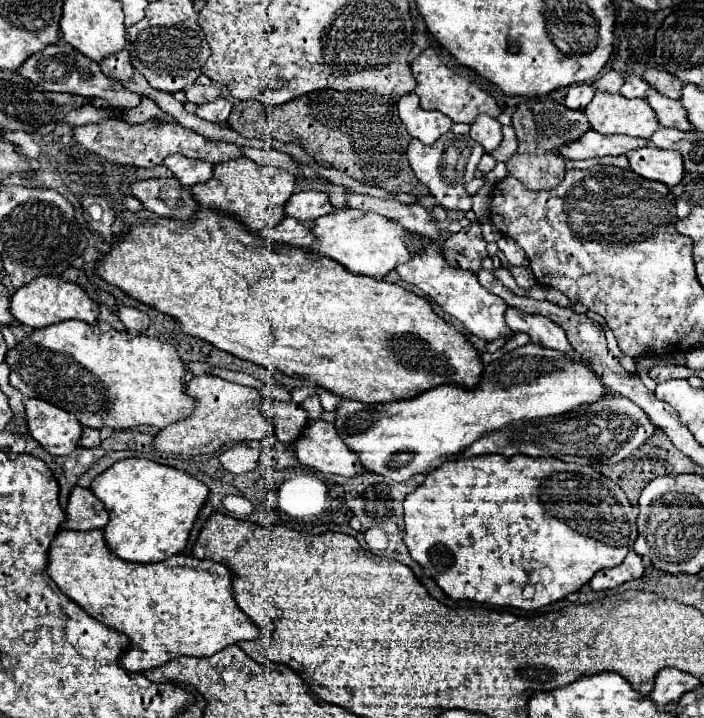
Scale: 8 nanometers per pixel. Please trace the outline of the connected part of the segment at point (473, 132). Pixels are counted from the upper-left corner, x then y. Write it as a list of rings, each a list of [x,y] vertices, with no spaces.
[[[478,115],[476,121],[470,125],[470,137],[480,143],[486,151],[492,151],[500,145],[502,141],[502,125],[498,123],[498,119],[490,117],[490,115]]]

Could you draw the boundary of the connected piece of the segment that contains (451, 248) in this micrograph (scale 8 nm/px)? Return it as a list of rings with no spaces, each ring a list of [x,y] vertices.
[[[472,223],[464,227],[466,231],[460,231],[456,235],[450,235],[444,243],[444,255],[446,261],[460,269],[478,271],[480,261],[488,255],[486,253],[486,241],[480,231],[480,223]]]

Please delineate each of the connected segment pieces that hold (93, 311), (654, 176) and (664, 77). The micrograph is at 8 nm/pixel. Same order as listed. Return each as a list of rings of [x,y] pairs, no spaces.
[[[38,277],[32,283],[20,287],[10,301],[10,311],[18,323],[30,329],[54,325],[66,319],[78,319],[84,323],[96,323],[96,317],[100,313],[100,305],[92,301],[86,291],[70,281],[64,281],[60,277]]]
[[[648,145],[642,149],[626,151],[626,157],[630,161],[630,169],[644,179],[660,181],[668,187],[674,187],[682,181],[684,165],[678,151],[666,151]]]
[[[648,69],[648,71],[642,75],[642,79],[644,79],[652,89],[656,89],[658,93],[662,93],[662,95],[666,95],[666,97],[670,97],[670,99],[680,99],[682,89],[684,89],[684,83],[682,83],[678,77],[666,73],[666,71],[662,71],[662,69]]]

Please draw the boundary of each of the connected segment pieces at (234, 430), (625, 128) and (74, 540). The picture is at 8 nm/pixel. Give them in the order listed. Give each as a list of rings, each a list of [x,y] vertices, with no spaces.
[[[196,375],[186,383],[186,395],[196,401],[192,415],[162,427],[152,441],[156,451],[172,455],[202,455],[214,453],[226,443],[260,441],[270,435],[270,423],[258,407],[264,395],[252,387],[230,383],[212,375]]]
[[[596,93],[586,107],[586,117],[598,133],[618,133],[648,139],[660,123],[644,99],[626,99],[622,95]]]
[[[62,529],[52,547],[48,563],[50,579],[58,589],[68,595],[76,605],[80,605],[92,619],[98,623],[124,633],[130,639],[130,649],[120,657],[120,665],[126,671],[144,673],[156,669],[176,657],[210,657],[224,647],[230,647],[238,641],[254,641],[260,637],[260,627],[252,623],[236,605],[232,595],[232,575],[222,563],[200,561],[196,557],[176,555],[170,563],[138,565],[120,559],[104,541],[102,529],[90,531],[72,531]]]

